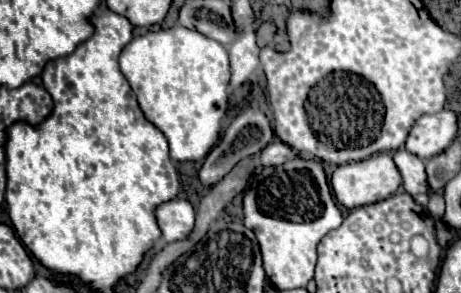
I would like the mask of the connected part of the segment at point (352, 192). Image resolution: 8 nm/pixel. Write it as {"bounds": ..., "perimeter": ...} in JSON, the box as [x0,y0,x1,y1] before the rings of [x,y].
{"bounds":[332,151,402,209],"perimeter":[[[392,151],[386,153],[378,153],[372,155],[370,159],[358,161],[358,163],[346,163],[340,165],[334,175],[332,175],[332,189],[336,195],[336,201],[348,209],[356,209],[362,205],[370,205],[382,199],[388,199],[390,195],[396,193],[396,189],[402,185],[402,175],[398,171],[398,167],[394,167],[394,159],[392,159]]]}

